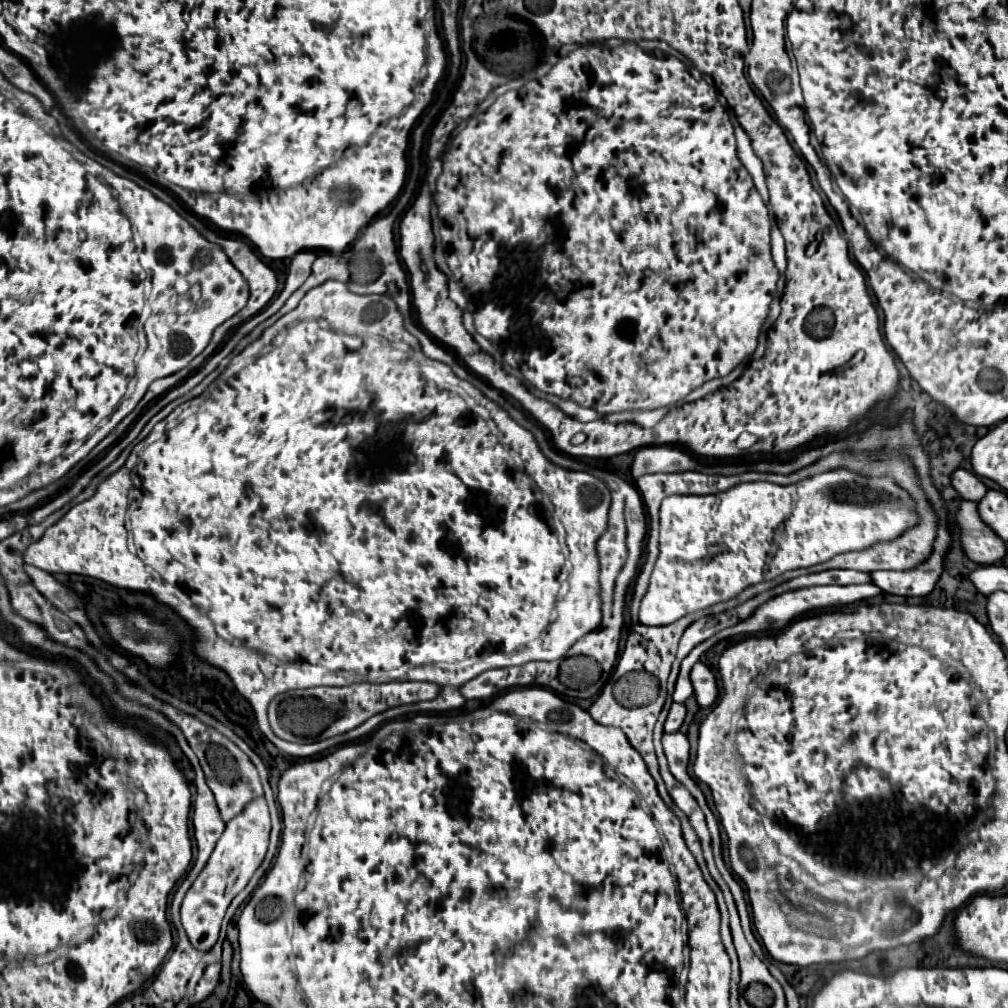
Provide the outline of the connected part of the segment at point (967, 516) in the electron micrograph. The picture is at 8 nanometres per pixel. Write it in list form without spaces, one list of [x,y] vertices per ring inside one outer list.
[[[963,501],[957,513],[965,555],[981,565],[991,565],[1007,555],[1005,541],[979,517],[979,503]]]

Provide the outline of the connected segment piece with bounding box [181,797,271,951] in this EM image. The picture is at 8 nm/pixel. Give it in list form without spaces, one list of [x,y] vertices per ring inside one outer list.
[[[257,797],[255,801],[251,799],[245,807],[247,809],[243,809],[227,823],[205,869],[195,879],[181,905],[181,921],[187,931],[187,937],[201,951],[209,951],[215,945],[229,903],[249,883],[251,875],[257,871],[257,867],[261,865],[267,853],[269,831],[271,831],[267,803],[263,797]]]

